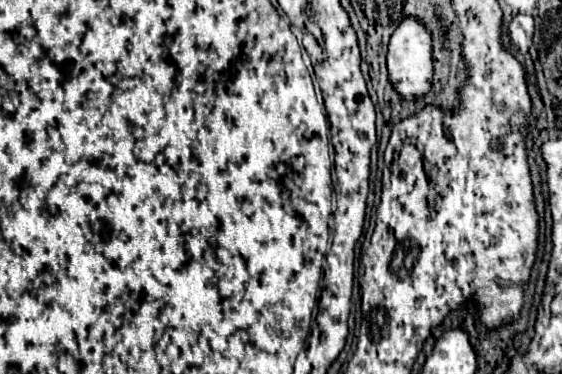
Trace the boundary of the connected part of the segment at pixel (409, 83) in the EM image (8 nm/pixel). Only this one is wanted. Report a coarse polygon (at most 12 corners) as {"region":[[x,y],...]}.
{"region":[[404,17],[388,43],[388,73],[404,99],[432,85],[432,35]]}

